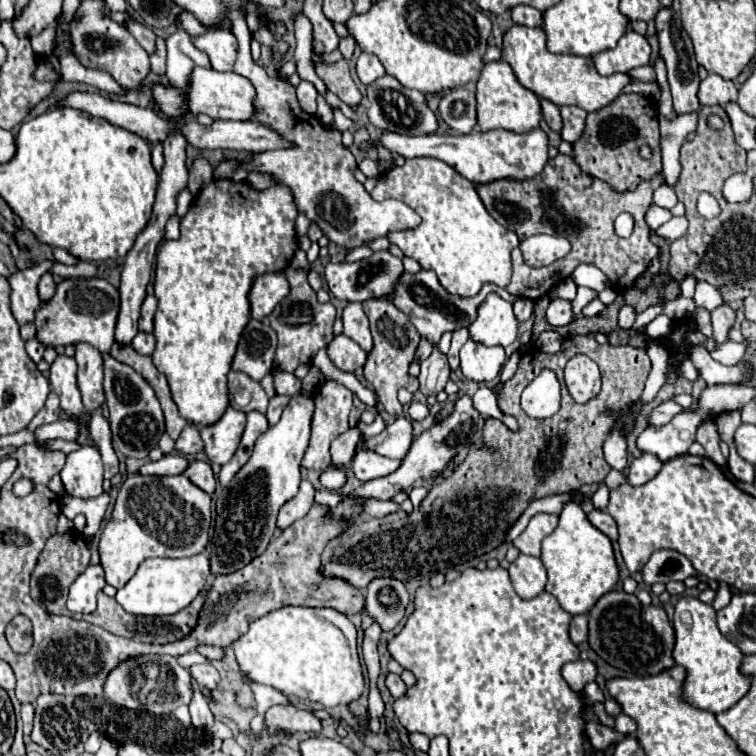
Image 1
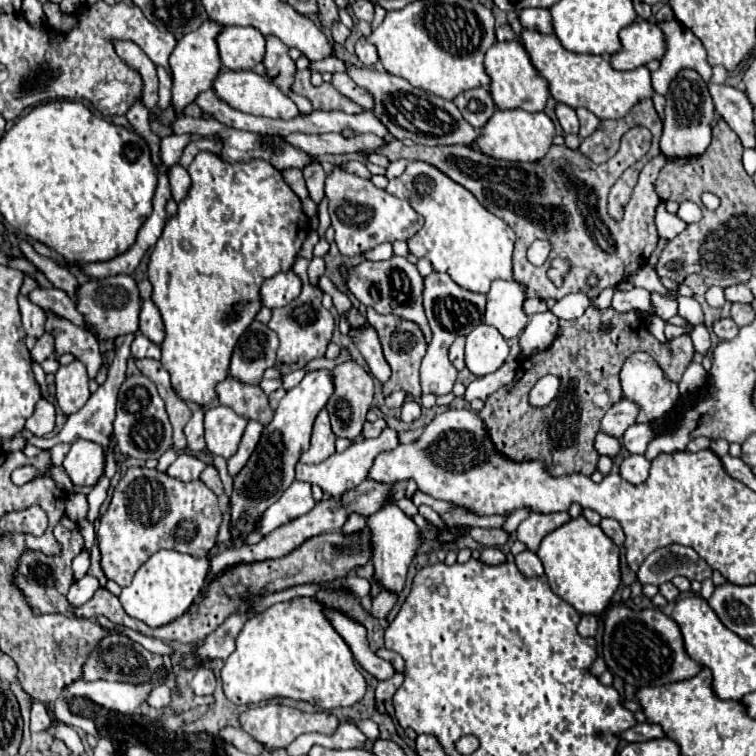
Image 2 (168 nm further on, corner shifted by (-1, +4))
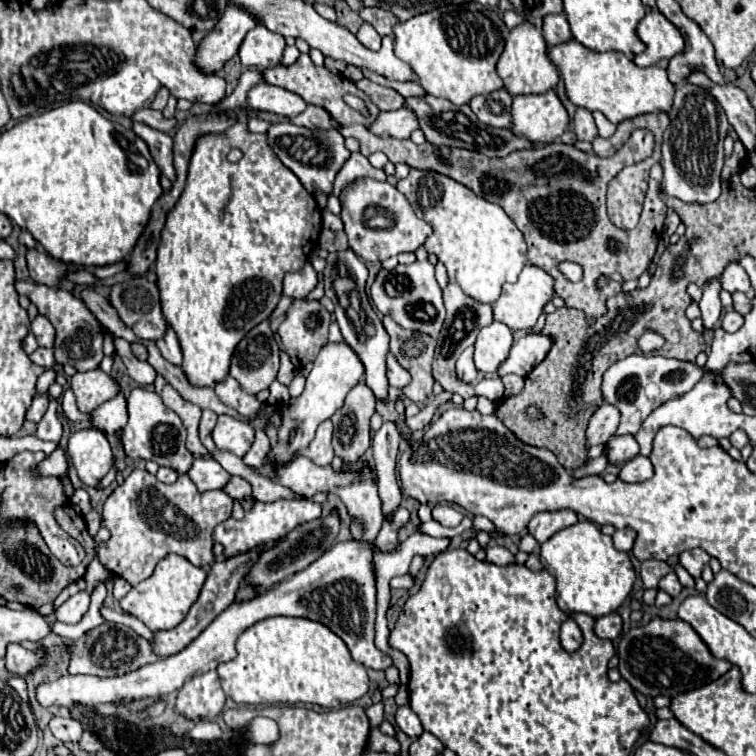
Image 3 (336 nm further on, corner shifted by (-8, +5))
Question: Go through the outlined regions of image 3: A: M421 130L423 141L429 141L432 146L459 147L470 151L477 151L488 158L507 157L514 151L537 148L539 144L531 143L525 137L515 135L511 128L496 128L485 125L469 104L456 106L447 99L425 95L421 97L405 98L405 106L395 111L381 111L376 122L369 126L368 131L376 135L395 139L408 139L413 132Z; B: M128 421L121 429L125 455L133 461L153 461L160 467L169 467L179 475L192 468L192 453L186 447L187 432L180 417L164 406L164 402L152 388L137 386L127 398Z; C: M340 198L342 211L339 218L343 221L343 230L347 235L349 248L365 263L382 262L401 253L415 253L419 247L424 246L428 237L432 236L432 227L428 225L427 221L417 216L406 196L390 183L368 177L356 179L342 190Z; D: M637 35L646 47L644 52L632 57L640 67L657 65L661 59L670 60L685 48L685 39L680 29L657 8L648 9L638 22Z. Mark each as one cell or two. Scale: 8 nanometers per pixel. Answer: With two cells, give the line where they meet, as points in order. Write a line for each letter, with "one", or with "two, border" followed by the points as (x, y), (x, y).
A: two, border (405, 106), (416, 115), (419, 129)
B: one
C: one
D: one

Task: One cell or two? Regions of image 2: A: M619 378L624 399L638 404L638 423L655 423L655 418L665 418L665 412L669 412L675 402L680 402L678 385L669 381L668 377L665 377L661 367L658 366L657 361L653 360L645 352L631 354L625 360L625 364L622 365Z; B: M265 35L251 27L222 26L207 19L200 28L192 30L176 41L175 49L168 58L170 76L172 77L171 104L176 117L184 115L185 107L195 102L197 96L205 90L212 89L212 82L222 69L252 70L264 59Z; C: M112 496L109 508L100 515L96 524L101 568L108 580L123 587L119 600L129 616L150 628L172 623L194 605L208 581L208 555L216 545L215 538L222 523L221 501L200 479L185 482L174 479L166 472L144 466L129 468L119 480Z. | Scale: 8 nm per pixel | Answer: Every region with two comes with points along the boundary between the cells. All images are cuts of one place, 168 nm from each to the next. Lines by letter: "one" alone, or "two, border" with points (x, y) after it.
A: one
B: two, border (224, 26), (218, 32), (215, 39), (222, 68)
C: two, border (207, 557), (196, 557), (173, 549), (158, 549), (136, 570), (130, 584), (123, 587)

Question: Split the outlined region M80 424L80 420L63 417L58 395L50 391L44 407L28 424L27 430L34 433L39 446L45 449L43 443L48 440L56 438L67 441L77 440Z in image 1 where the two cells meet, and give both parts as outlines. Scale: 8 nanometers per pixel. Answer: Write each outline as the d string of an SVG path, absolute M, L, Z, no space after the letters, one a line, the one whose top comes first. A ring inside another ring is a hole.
M49 392L47 400L42 407L42 410L34 416L30 424L28 424L27 430L33 432L39 427L43 427L44 424L51 424L51 422L57 422L63 417L60 409L59 398L56 392Z
M64 416L57 422L44 424L43 427L37 428L37 430L34 431L34 435L36 439L38 439L39 446L45 449L43 443L46 443L48 440L56 438L67 441L77 440L80 424L80 420Z

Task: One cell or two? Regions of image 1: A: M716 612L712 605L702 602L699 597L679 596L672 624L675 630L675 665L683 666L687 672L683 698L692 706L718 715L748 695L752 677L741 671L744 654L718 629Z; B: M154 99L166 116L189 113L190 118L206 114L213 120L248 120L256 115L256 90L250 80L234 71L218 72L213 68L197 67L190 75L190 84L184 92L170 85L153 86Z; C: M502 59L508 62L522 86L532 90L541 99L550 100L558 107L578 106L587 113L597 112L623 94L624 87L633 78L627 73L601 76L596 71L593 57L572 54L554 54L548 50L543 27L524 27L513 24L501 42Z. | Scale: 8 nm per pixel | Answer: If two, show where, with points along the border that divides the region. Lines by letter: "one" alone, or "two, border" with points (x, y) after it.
A: one
B: one
C: one

